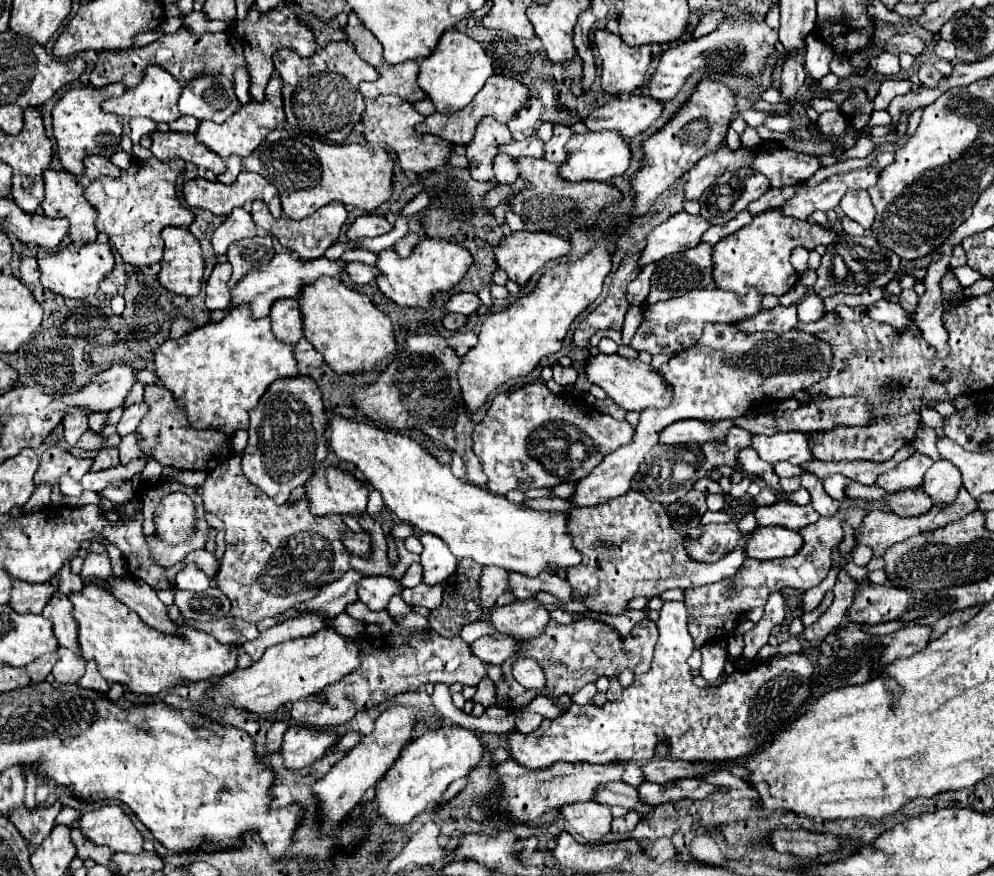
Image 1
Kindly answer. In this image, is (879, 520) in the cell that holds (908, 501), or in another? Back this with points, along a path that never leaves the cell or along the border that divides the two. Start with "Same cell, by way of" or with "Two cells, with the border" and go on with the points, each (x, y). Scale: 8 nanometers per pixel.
Two cells, with the border (887, 511), (895, 513), (895, 515), (899, 515), (899, 517), (911, 518), (919, 517), (919, 515), (927, 513), (927, 511), (930, 511), (933, 506)

